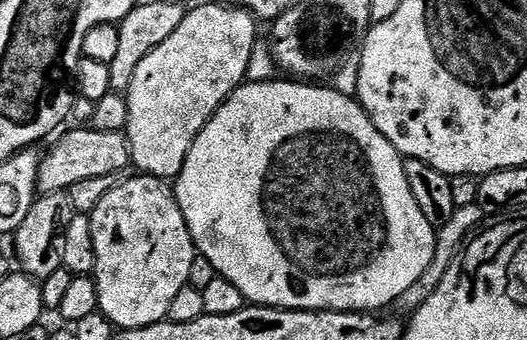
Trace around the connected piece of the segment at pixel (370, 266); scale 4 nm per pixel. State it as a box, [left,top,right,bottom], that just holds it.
[174,77,437,313]

